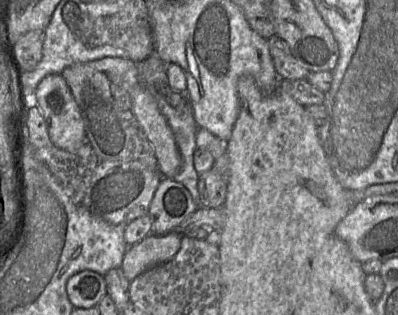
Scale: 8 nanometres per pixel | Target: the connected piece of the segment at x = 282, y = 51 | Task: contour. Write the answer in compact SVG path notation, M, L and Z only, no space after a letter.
M273 35L267 39L267 44L279 79L306 79L309 72L291 54L284 40Z

